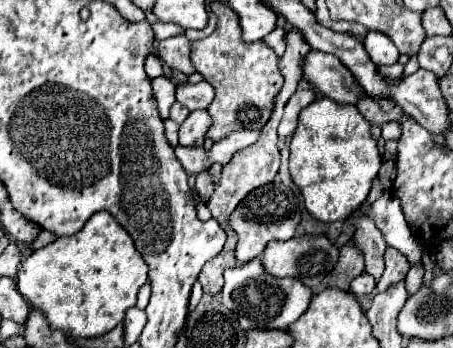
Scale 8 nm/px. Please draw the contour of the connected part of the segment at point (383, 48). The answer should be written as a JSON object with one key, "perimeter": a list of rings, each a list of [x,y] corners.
{"perimeter":[[[368,32],[364,46],[376,66],[392,66],[398,62],[398,48],[392,44],[388,36],[382,36],[380,32]]]}

